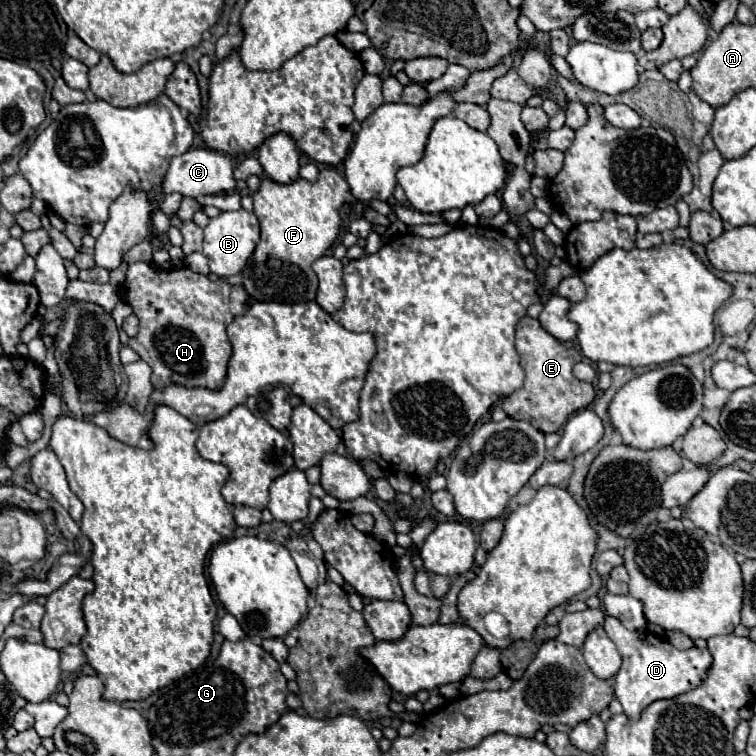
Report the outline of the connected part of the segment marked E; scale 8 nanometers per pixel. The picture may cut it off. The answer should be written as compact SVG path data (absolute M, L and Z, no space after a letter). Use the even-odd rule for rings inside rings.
M526 315L520 319L516 327L516 349L522 357L522 367L526 371L524 387L512 393L508 399L502 401L502 409L512 417L520 421L528 421L542 433L560 431L560 427L568 421L570 415L574 415L580 409L586 409L596 391L590 383L584 383L574 377L572 369L576 363L582 361L582 353L578 349L564 347L562 341L552 337L538 319Z

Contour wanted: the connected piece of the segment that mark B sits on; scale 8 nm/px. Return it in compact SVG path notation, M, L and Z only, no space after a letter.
M226 211L220 213L218 217L210 219L210 223L204 229L204 255L210 261L210 269L212 273L216 273L218 277L228 277L228 275L236 275L244 269L248 257L254 253L254 247L260 239L260 225L258 225L258 217L252 211Z

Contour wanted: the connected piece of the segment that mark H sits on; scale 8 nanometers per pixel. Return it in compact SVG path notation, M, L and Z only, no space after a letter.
M132 263L122 283L122 295L140 319L140 331L130 347L152 367L156 389L168 383L204 385L208 389L222 385L232 353L226 325L234 315L244 313L250 301L242 285L228 285L224 279L210 281L188 267L156 269L148 263Z

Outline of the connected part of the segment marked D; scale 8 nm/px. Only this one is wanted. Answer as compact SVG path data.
M606 617L604 631L608 633L608 637L614 641L614 645L622 655L622 667L616 675L614 695L622 703L624 713L630 719L638 719L640 713L658 699L670 699L698 687L704 681L706 671L712 663L712 655L708 649L692 647L680 651L674 645L670 645L664 637L628 631L620 621L616 621L616 617Z

